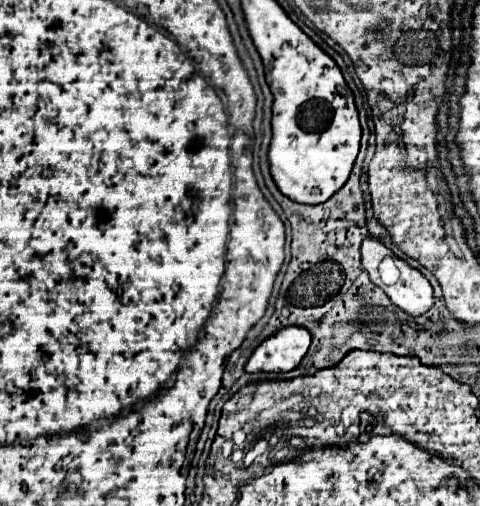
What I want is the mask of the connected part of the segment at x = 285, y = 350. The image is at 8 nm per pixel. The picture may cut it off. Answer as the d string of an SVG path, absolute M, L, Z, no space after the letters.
M286 327L262 341L246 363L248 373L280 373L298 367L310 347L310 333L304 327Z

